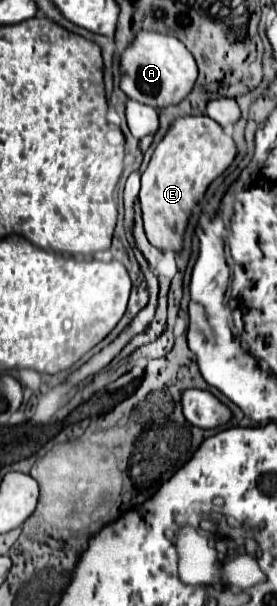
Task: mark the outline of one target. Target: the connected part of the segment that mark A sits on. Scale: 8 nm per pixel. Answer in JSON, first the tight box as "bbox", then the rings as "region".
{"bbox":[120,30,198,110],"region":[[[150,30],[140,32],[134,38],[134,42],[124,50],[120,70],[122,70],[120,88],[126,92],[126,96],[134,98],[136,102],[150,104],[158,110],[182,102],[192,92],[194,82],[198,78],[196,60],[188,52],[188,48],[174,36],[156,34]]]}

